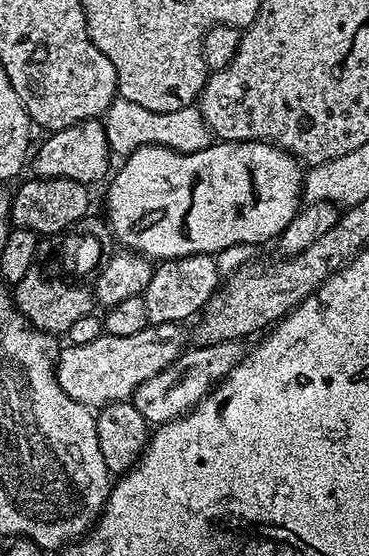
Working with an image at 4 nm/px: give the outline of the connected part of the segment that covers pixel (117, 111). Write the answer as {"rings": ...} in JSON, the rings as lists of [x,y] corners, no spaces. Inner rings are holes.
{"rings":[[[117,95],[104,112],[103,118],[108,148],[113,154],[127,155],[139,149],[141,145],[165,145],[175,153],[193,153],[202,151],[210,143],[210,134],[202,119],[199,108],[189,107],[178,111],[146,111],[138,103]]]}

